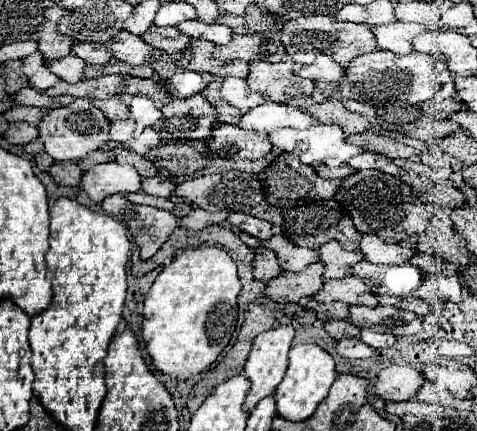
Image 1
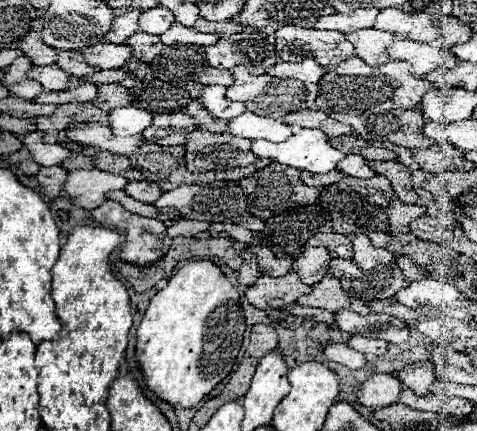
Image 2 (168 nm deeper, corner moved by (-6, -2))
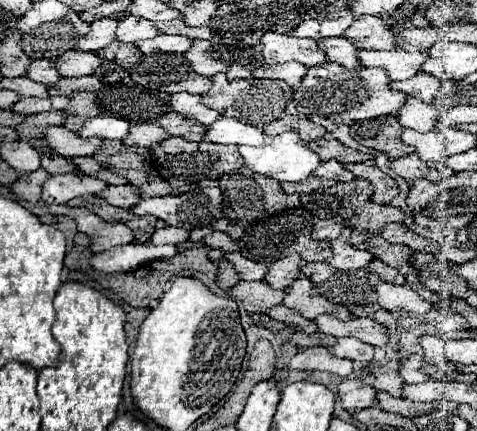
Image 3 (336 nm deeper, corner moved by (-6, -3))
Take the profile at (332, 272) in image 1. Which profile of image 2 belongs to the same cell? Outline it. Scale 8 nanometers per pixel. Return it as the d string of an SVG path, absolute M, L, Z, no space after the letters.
M328 251L302 253L294 263L294 271L300 273L306 285L316 285L316 281L322 281L322 277L328 273L330 261L332 261L332 255Z

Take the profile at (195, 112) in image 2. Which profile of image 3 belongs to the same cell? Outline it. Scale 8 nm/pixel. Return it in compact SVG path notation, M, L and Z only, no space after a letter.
M168 112L164 116L160 116L156 120L160 126L164 126L164 130L168 130L170 136L180 136L184 140L190 140L190 142L200 142L204 132L206 132L206 126L198 124L196 120L190 120L190 118L184 118L176 112Z

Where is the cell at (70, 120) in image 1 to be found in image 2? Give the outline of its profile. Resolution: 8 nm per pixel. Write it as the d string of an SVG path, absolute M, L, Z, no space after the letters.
M34 131L34 133L28 133L22 141L26 145L26 149L32 153L34 161L40 163L42 167L50 167L50 165L60 165L64 159L72 157L74 151L70 151L68 147L60 145L60 143L44 143L42 141L44 133L42 131Z

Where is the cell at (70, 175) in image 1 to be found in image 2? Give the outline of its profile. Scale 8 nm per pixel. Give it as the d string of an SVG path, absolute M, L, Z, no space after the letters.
M54 165L54 167L42 167L36 175L38 183L44 187L46 197L54 199L64 191L64 181L68 177L68 171L62 165Z

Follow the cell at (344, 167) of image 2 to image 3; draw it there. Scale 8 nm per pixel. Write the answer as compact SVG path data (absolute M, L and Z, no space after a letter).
M334 160L320 162L320 166L316 166L316 172L312 172L312 176L336 180L336 182L352 182L352 180L354 180L354 174L348 172L348 170L344 168L344 164L334 162Z

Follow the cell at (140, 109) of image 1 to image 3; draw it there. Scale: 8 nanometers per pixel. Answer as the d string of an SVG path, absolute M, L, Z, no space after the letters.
M96 116L84 122L80 130L76 130L82 138L110 138L110 140L122 140L128 136L130 122L116 118L116 116Z

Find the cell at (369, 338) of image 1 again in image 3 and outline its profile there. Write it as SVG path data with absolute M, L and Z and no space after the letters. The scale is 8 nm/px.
M340 338L336 340L336 344L330 348L330 354L332 356L338 356L338 358L348 358L348 360L354 360L354 362L370 362L372 356L374 356L374 348L356 340L356 338Z

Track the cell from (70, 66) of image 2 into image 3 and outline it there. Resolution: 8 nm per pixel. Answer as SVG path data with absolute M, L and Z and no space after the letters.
M34 60L30 68L26 70L26 78L32 78L36 82L46 82L46 86L52 86L60 80L60 74L56 70L56 64L50 60Z

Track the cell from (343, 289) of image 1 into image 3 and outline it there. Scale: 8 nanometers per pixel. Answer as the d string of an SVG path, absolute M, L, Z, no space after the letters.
M304 276L300 280L296 280L292 286L284 288L286 296L284 296L284 306L296 310L298 314L302 314L304 318L316 318L320 314L336 314L336 304L326 300L324 296L314 296L312 294L314 284Z

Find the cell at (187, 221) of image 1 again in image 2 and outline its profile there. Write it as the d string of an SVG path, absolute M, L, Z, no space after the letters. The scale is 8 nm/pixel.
M178 219L174 225L168 227L168 235L170 237L178 237L178 235L184 235L184 237L194 237L198 235L200 231L206 231L210 227L208 221L192 221L192 219Z

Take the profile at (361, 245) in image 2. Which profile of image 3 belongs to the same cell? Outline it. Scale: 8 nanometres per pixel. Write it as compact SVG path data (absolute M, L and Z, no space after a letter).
M342 230L340 236L336 240L332 240L332 258L328 260L328 264L332 268L338 270L354 270L354 268L362 268L372 260L372 254L356 250L350 242L348 242L348 230Z

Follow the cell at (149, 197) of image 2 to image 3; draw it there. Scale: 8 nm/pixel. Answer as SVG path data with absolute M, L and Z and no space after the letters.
M124 184L124 186L108 186L106 190L102 190L98 194L98 198L104 198L108 204L118 206L118 208L126 208L126 210L140 202L138 188L134 188L130 184Z

